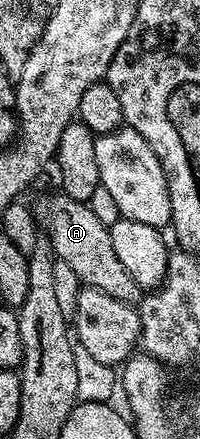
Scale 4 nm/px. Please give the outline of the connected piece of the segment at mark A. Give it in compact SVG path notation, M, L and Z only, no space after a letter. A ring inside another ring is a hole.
M63 194L46 196L34 204L35 217L48 231L51 249L55 257L71 265L81 285L100 288L121 302L137 303L142 291L132 276L126 271L124 264L116 257L113 251L111 232L108 226L97 219L87 203L72 200Z

